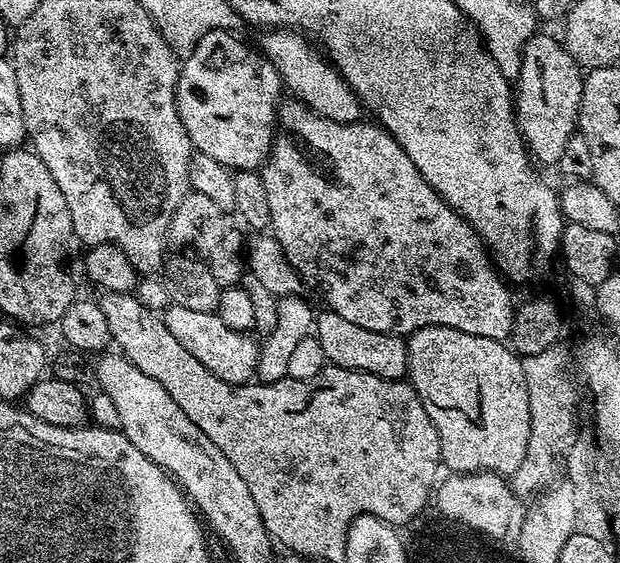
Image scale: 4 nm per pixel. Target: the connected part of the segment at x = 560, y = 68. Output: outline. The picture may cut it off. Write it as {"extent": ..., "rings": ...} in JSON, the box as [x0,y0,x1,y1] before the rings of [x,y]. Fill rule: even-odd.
{"extent":[513,35,583,166],"rings":[[[536,35],[527,42],[513,100],[519,132],[540,166],[558,166],[565,155],[566,144],[577,132],[583,78],[580,65],[571,58],[567,48],[556,38],[554,41],[551,37]]]}

